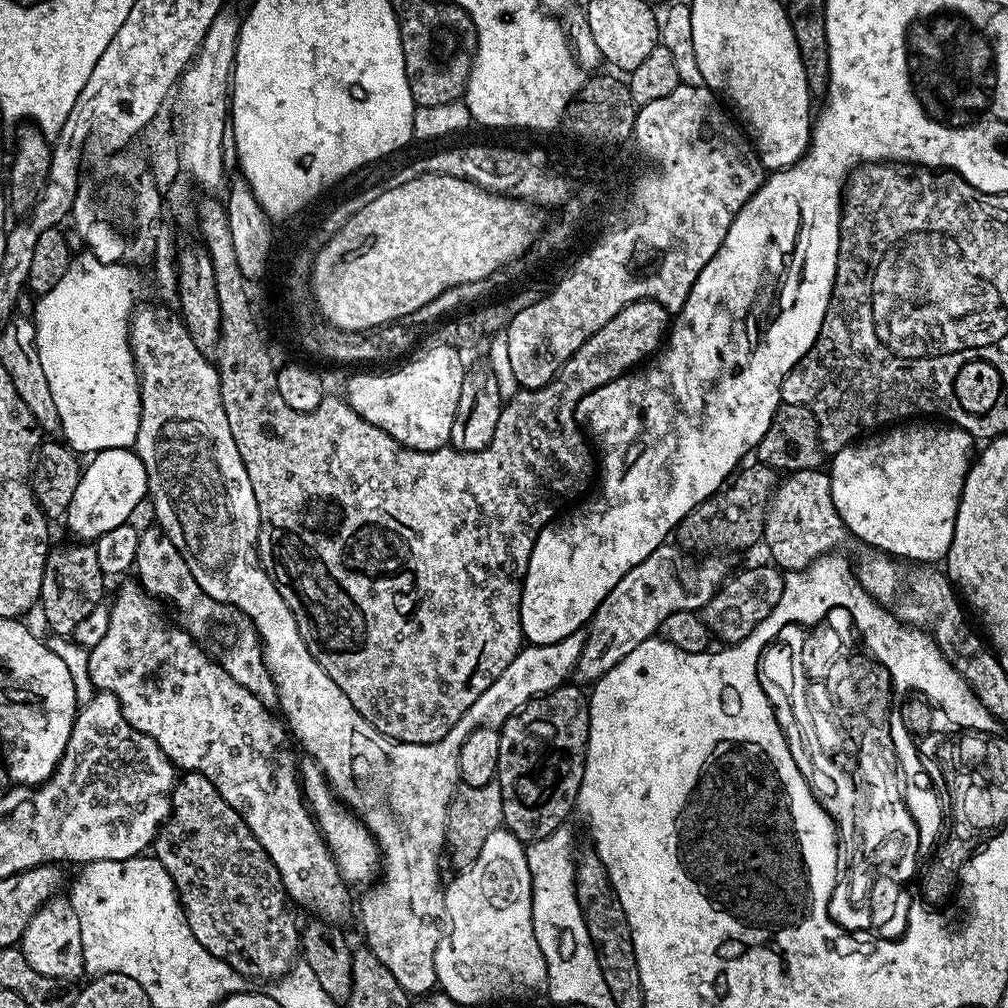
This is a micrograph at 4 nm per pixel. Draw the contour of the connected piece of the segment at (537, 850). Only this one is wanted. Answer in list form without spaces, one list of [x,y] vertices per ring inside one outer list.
[[[566,826],[554,830],[554,834],[531,841],[526,848],[532,879],[534,938],[538,938],[542,958],[546,958],[546,996],[556,1004],[604,1002],[608,1000],[606,982],[602,982],[602,970],[598,970],[598,958],[576,897],[576,862],[569,830]]]

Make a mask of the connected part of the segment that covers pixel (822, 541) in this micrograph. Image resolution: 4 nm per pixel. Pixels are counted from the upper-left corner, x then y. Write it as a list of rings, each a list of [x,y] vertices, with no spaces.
[[[820,468],[798,470],[785,475],[777,483],[768,501],[768,517],[764,519],[763,543],[768,544],[771,563],[781,570],[798,572],[809,568],[820,556],[829,555],[846,536],[838,510],[832,507],[830,475]]]

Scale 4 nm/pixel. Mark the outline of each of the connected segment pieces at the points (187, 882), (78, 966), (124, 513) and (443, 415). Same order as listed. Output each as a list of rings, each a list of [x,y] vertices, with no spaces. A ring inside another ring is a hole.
[[[184,772],[183,775],[177,779],[174,790],[172,791],[172,815],[169,816],[168,819],[165,820],[164,825],[160,827],[160,833],[157,834],[154,841],[154,855],[156,859],[162,862],[162,866],[166,866],[170,878],[175,882],[176,891],[180,894],[180,903],[184,905],[183,918],[187,920],[190,930],[193,931],[194,938],[197,939],[197,942],[199,942],[207,952],[212,954],[216,960],[226,962],[239,976],[243,976],[249,981],[268,980],[267,982],[275,982],[279,980],[281,976],[287,976],[300,952],[301,933],[298,924],[296,928],[295,922],[292,921],[291,914],[288,913],[288,908],[290,909],[288,893],[284,891],[282,878],[278,874],[278,870],[274,866],[270,854],[266,854],[266,850],[258,842],[258,838],[254,838],[250,826],[246,826],[246,822],[236,813],[234,806],[230,806],[230,802],[226,802],[226,798],[222,798],[222,794],[218,794],[214,782],[210,782],[210,778],[206,778],[197,772]]]
[[[67,895],[55,896],[40,907],[38,914],[30,918],[30,926],[26,926],[18,947],[24,953],[26,962],[30,962],[30,966],[34,966],[38,974],[46,974],[46,978],[76,982],[79,981],[79,976],[85,975],[82,958],[82,926],[78,926],[78,914],[74,914],[74,906]]]
[[[132,448],[102,450],[89,460],[92,461],[83,465],[78,490],[74,490],[74,498],[70,498],[66,517],[69,530],[80,542],[94,542],[102,534],[106,534],[106,530],[114,530],[114,526],[129,523],[136,507],[145,503],[148,494],[146,468]]]
[[[439,342],[433,345],[421,356],[413,355],[404,362],[409,364],[396,366],[401,368],[393,372],[360,372],[350,377],[346,391],[349,406],[366,422],[386,430],[402,446],[423,452],[433,452],[451,441],[454,410],[458,410],[466,367],[459,347]]]

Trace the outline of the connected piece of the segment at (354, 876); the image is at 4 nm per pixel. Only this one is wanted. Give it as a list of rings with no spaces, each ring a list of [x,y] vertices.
[[[311,758],[301,759],[298,764],[298,771],[305,801],[312,812],[312,817],[316,819],[316,826],[320,829],[328,852],[338,866],[340,877],[349,886],[355,886],[355,884],[371,885],[377,879],[381,858],[380,847],[377,846],[370,830],[353,812],[340,803],[340,799],[332,792],[328,779],[324,777],[315,760]]]

